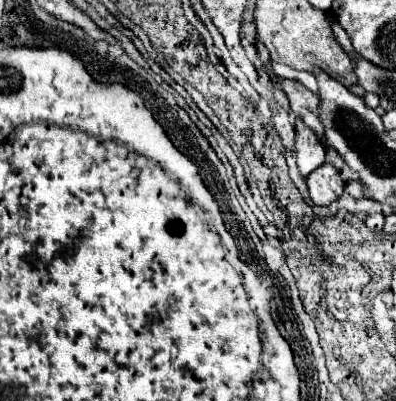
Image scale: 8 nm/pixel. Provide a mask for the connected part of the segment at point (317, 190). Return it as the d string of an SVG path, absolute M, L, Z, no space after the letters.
M324 162L322 166L318 166L306 178L306 184L308 184L308 190L310 190L310 198L316 206L328 206L344 190L340 170L336 166L332 166L330 162Z

